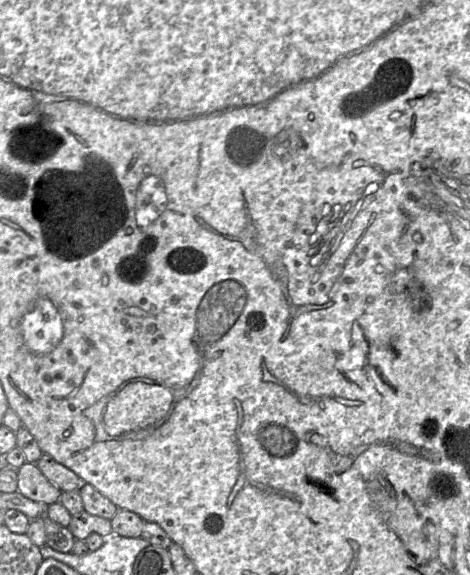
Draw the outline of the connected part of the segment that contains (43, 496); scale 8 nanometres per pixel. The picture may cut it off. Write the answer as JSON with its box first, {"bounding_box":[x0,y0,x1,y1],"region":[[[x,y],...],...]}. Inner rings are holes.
{"bounding_box":[18,462,62,505],"region":[[[25,462],[18,468],[18,492],[25,497],[47,505],[57,503],[62,491],[51,483],[36,463]]]}

